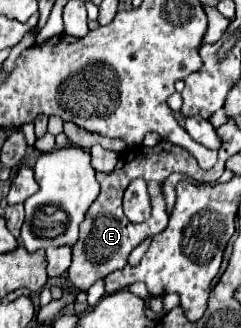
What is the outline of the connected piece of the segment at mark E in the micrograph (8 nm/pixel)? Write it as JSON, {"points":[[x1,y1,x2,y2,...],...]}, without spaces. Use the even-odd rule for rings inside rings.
{"points":[[159,141,155,147,131,147,127,153,123,153,115,165,115,169,111,173,101,173,97,171,97,181,101,185,101,191,97,195,97,199,93,201,93,205,89,207,85,221,79,225,79,239,73,245,73,259,71,259,71,267,69,267,69,279,71,283,81,289,87,291,97,279,107,277,109,273,123,269,127,265,127,257,129,253,147,237,153,237,157,233,161,233,167,227,167,213,163,207,163,197,161,197,161,189,159,183,179,171,179,173,187,173,193,175,195,181,199,183,213,183,222,175,225,169,225,161,218,160,213,168,209,170,199,169,195,157,183,149,181,145,173,145,169,141],[141,177,147,183,147,191,151,195,151,217,143,223,131,223,125,215,123,215,123,207,121,207,121,199,123,199,123,191,129,185,131,179]]}

